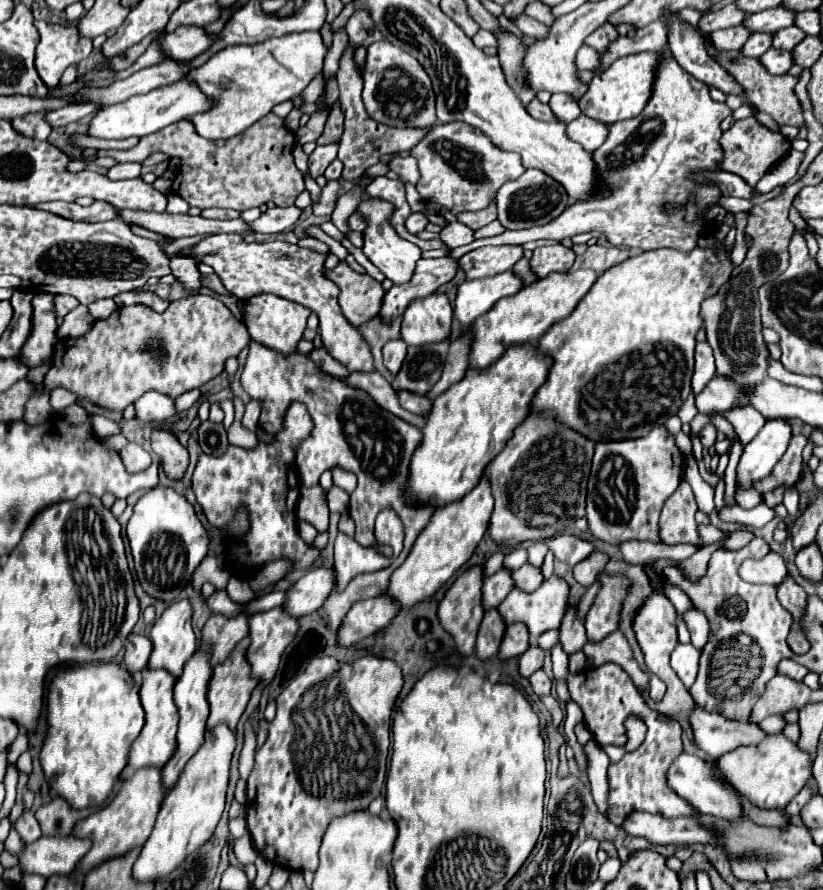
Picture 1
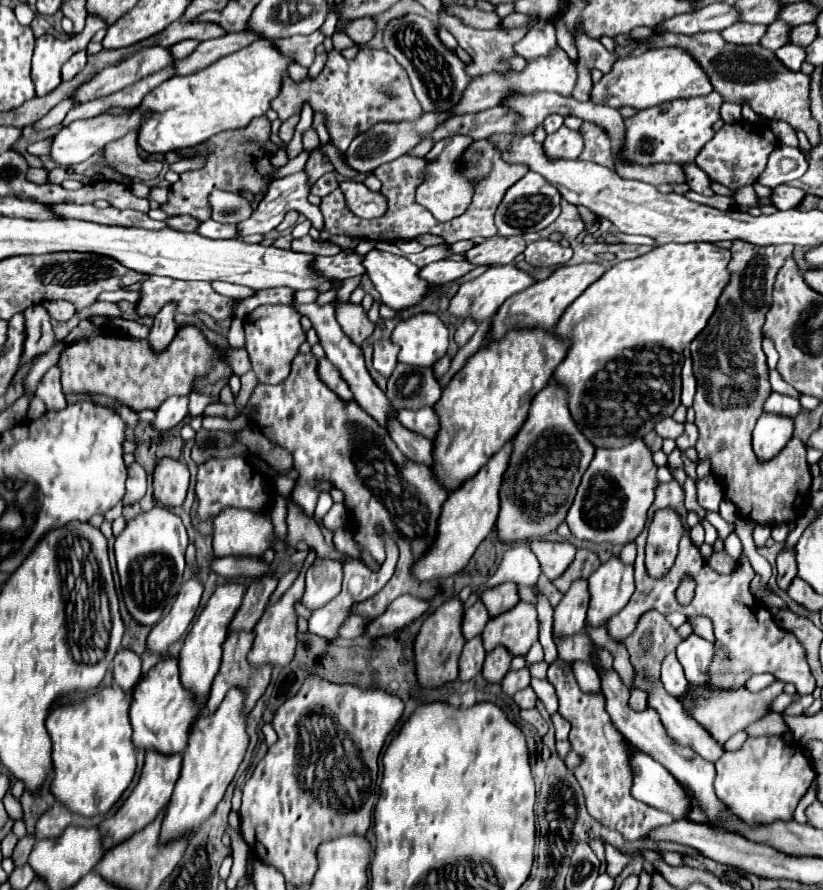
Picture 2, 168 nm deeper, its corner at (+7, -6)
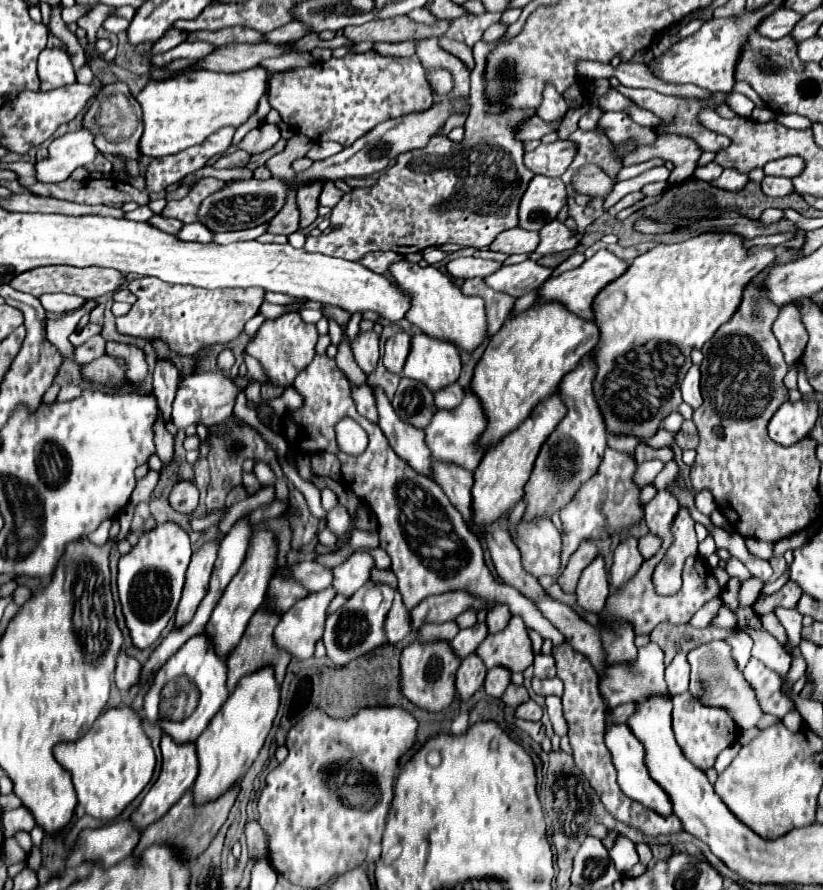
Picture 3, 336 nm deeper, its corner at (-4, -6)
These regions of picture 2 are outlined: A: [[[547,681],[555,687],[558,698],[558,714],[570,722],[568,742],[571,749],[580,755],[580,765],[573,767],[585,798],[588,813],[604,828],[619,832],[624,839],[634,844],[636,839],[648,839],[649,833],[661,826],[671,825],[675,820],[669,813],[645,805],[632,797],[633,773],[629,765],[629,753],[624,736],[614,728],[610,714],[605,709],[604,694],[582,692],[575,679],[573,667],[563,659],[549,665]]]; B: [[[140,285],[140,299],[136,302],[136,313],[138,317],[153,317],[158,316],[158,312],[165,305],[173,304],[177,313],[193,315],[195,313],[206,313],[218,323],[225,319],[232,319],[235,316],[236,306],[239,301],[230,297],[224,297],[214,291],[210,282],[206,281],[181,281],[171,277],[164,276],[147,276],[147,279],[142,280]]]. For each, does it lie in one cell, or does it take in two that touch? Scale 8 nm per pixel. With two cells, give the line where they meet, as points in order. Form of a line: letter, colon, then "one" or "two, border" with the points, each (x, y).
A: one
B: one

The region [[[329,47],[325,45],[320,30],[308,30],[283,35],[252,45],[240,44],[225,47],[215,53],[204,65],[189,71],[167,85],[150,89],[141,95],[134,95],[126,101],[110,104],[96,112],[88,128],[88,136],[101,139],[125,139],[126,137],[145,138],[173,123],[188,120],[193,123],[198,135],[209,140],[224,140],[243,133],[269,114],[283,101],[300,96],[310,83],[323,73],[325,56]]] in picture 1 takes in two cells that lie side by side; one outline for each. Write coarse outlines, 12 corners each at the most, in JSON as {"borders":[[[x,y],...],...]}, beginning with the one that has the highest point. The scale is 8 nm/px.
{"borders":[[[320,30],[225,47],[189,71],[214,107],[198,135],[243,133],[323,73]],[[186,74],[98,109],[88,136],[145,138],[209,111]]]}

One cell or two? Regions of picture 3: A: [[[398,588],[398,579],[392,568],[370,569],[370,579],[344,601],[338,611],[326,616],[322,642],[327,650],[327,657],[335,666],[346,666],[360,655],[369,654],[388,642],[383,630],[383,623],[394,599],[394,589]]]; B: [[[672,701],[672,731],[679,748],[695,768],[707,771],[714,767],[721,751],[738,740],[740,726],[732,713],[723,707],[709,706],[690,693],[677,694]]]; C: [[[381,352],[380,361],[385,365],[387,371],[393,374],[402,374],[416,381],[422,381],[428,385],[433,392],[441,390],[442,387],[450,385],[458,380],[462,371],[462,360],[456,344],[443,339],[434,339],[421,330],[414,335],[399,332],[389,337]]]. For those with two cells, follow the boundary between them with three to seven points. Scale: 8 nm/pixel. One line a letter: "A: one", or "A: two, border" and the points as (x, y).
A: two, border (370, 579), (373, 578), (380, 582), (386, 582), (394, 588)
B: one
C: two, border (410, 336), (408, 355), (404, 360), (402, 373)

